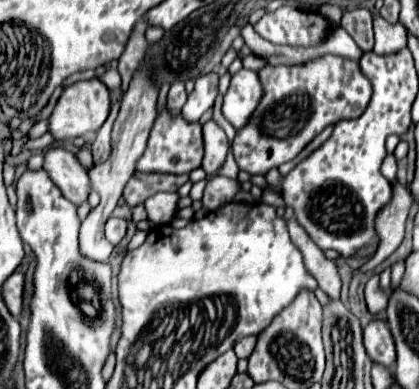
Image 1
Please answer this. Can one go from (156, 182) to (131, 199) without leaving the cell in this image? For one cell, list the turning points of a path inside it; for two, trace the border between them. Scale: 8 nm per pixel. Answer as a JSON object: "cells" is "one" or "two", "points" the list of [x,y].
{"cells":"one","points":[[143,191]]}

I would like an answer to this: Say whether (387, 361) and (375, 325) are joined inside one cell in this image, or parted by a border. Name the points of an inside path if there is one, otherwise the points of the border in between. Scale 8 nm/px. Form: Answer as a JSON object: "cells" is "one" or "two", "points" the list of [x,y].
{"cells":"one","points":[[375,356]]}

